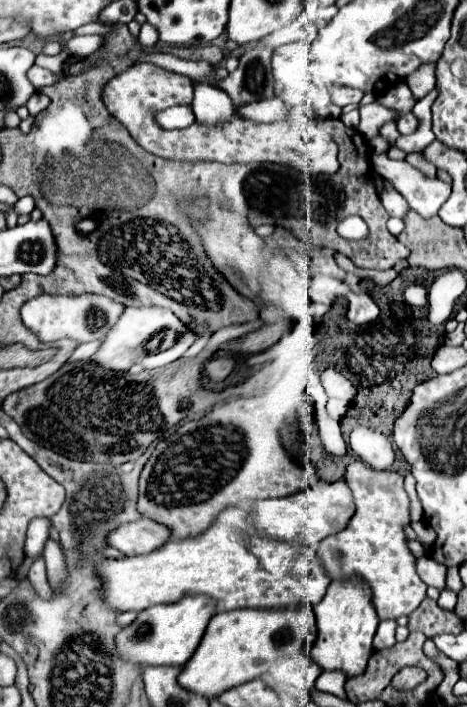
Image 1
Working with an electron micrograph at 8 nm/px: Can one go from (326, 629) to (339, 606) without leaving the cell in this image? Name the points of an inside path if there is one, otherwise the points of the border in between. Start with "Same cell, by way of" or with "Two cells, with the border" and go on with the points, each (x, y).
Same cell, by way of (335, 618)

